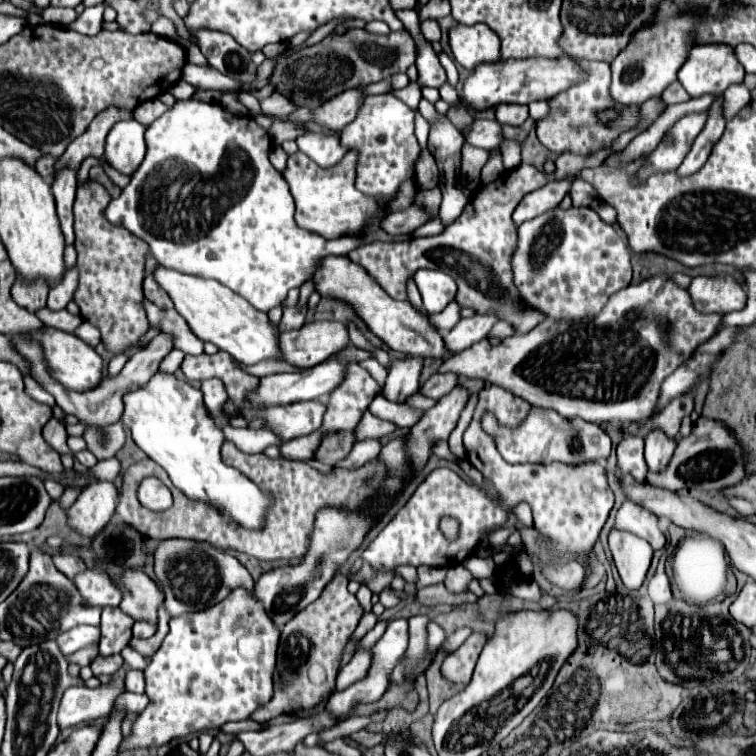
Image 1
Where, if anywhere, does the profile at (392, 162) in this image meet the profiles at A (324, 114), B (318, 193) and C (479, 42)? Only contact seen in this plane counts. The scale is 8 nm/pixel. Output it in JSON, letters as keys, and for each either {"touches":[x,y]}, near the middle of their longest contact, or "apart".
{"A":{"touches":[354,118]},"B":{"touches":[354,181]},"C":"apart"}

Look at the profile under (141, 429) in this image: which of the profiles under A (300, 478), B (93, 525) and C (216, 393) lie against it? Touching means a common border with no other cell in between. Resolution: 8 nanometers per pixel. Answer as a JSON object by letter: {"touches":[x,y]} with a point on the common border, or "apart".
{"A":{"touches":[211,503]},"B":"apart","C":{"touches":[207,407]}}

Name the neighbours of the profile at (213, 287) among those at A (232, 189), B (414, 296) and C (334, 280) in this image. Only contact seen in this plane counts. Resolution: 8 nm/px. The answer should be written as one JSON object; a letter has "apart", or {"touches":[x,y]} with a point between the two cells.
{"A":{"touches":[219,282]},"B":"apart","C":"apart"}

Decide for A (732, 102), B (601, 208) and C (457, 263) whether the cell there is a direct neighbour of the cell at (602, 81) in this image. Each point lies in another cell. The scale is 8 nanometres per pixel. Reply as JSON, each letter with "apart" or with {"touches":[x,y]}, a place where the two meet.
{"A":"apart","B":"apart","C":{"touches":[610,144]}}

